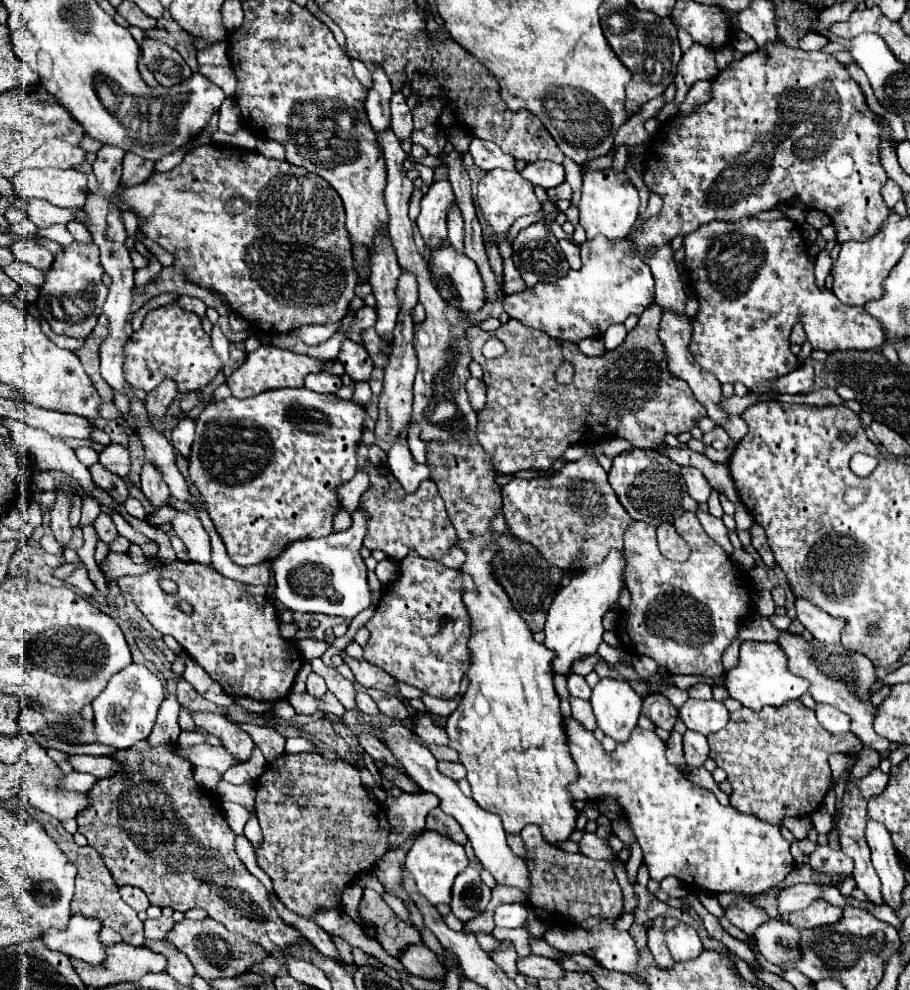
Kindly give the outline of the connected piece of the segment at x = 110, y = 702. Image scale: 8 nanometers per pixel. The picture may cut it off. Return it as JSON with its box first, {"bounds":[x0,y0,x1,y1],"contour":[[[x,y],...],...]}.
{"bounds":[93,663,163,749],"contour":[[[131,663],[129,667],[113,675],[103,693],[93,701],[97,741],[113,745],[117,749],[129,749],[133,743],[147,739],[155,725],[157,711],[163,699],[163,683],[145,665]]]}

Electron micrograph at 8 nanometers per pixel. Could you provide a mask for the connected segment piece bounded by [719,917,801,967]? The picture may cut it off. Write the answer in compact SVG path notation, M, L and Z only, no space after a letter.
M721 917L719 923L725 929L725 933L729 933L731 937L735 937L747 945L755 945L757 953L765 961L769 961L777 967L801 959L801 949L799 949L801 935L797 929L791 927L789 921L771 919L771 921L763 923L753 935L747 935L741 929L733 927L725 917Z

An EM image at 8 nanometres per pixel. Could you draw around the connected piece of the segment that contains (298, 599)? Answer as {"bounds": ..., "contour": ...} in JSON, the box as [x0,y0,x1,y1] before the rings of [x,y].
{"bounds":[271,509,371,619],"contour":[[[355,509],[353,525],[345,533],[333,533],[323,539],[301,539],[287,545],[285,551],[271,563],[275,573],[275,597],[291,611],[325,613],[353,619],[357,613],[371,607],[371,589],[367,583],[367,567],[359,555],[363,537],[367,535],[367,517]]]}

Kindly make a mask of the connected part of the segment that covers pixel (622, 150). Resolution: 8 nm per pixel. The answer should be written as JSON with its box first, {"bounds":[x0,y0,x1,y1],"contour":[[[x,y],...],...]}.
{"bounds":[613,145,629,171],"contour":[[[617,145],[615,147],[615,153],[613,153],[613,171],[623,171],[625,165],[627,165],[627,157],[629,157],[629,151],[627,151],[627,145]]]}

